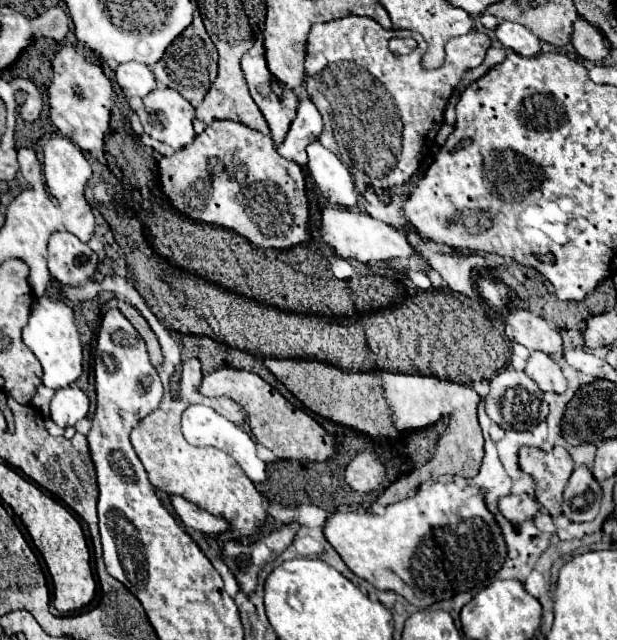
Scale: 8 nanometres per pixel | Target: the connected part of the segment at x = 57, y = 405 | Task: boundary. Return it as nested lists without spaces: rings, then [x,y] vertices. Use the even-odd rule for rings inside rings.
[[[69,385],[55,391],[49,409],[51,409],[51,419],[59,427],[71,427],[87,415],[89,399],[77,385]]]

